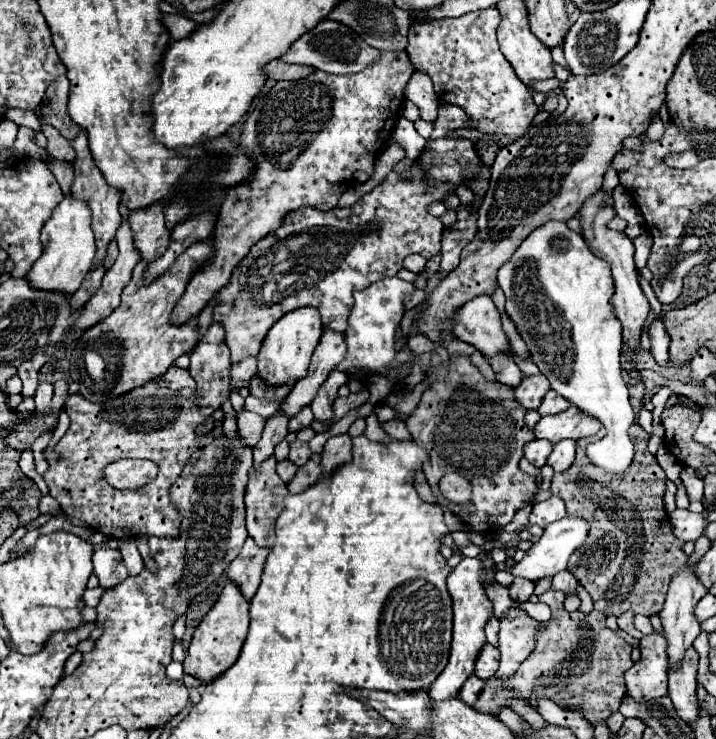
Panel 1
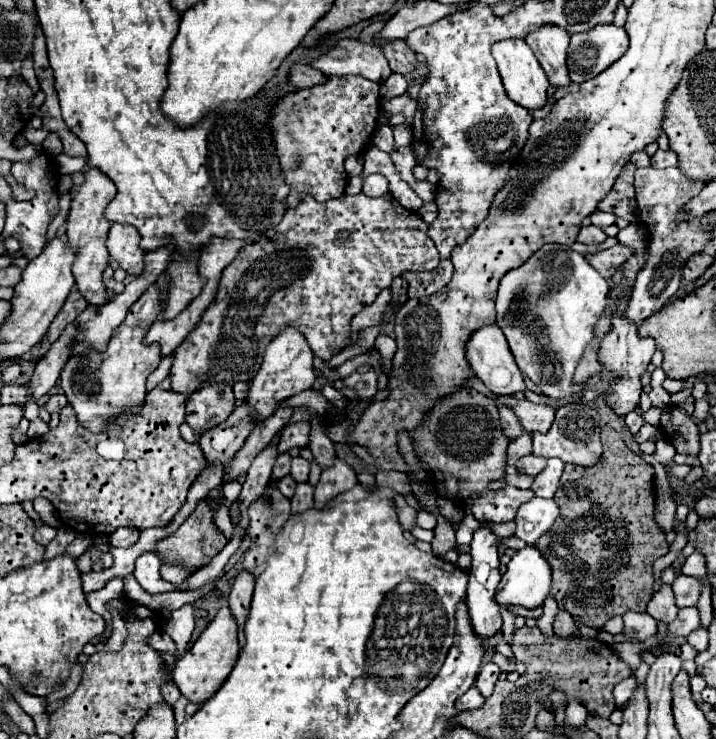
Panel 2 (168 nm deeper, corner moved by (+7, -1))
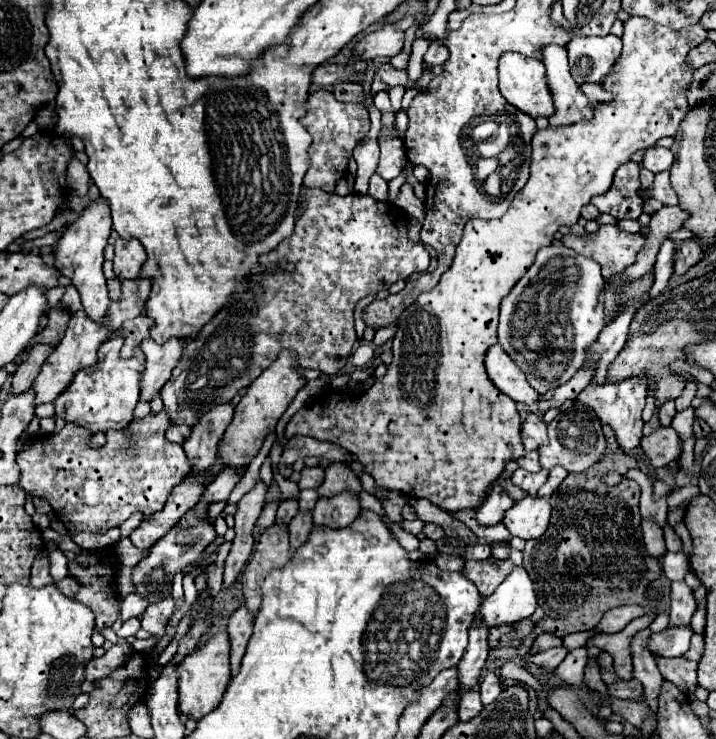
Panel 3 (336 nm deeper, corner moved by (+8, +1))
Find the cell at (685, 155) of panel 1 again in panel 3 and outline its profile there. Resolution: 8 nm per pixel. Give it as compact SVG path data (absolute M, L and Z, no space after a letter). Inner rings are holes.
M654 146L654 148L648 148L644 152L644 160L642 160L642 166L654 174L662 172L662 170L668 170L670 166L674 164L674 154L668 150L668 148L660 148L660 146Z

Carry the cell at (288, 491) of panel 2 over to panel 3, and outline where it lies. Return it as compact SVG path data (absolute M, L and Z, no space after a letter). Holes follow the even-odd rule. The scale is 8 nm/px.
M284 500L284 502L280 502L280 506L278 506L276 520L282 520L282 524L288 526L290 518L294 518L296 514L298 514L298 502L296 502L296 500Z

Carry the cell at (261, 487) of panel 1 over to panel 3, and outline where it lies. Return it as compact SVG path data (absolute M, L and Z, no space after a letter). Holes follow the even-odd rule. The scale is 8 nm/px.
M274 524L268 530L264 530L240 580L244 586L246 606L252 616L256 616L260 610L260 602L262 602L260 584L264 582L266 574L272 568L284 566L288 558L290 558L290 544L288 544L286 528L282 524Z

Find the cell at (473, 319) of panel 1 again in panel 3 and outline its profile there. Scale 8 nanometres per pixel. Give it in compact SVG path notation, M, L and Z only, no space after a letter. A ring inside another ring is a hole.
M500 344L492 346L486 354L486 372L494 386L518 404L532 406L538 402L538 392L528 384L524 372L508 358Z

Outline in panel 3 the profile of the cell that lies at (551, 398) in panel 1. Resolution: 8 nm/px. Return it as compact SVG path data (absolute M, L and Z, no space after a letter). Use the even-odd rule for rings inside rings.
M530 414L528 420L522 426L522 444L526 450L538 450L540 446L548 444L546 436L546 424L542 422L540 416Z

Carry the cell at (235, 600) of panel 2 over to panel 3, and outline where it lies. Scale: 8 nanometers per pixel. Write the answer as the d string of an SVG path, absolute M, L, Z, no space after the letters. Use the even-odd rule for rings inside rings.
M240 606L240 610L232 614L228 624L228 636L230 636L230 668L232 676L236 676L240 670L240 660L252 636L252 616L248 614L246 606Z

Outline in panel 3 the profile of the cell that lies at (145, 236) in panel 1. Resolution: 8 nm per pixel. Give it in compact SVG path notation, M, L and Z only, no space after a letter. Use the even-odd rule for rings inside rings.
M118 238L114 254L114 274L118 280L134 280L146 262L146 250L136 240Z

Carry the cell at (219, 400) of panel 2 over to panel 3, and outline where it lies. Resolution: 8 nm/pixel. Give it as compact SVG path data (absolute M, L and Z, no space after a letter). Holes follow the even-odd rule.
M220 404L204 414L198 426L192 428L192 434L182 444L192 464L190 474L208 474L208 470L212 470L212 462L218 456L218 442L222 440L222 434L230 424L232 414L232 404Z

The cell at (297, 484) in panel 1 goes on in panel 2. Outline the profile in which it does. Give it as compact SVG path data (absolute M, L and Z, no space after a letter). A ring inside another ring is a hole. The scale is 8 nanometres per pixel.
M309 482L297 484L295 496L291 498L291 514L299 514L313 506L313 486Z

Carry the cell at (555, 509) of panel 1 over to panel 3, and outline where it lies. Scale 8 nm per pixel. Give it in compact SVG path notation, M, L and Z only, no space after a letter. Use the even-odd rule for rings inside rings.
M530 498L516 502L506 514L502 524L508 528L512 536L518 536L522 540L540 538L544 530L548 528L550 520L550 504L544 498Z

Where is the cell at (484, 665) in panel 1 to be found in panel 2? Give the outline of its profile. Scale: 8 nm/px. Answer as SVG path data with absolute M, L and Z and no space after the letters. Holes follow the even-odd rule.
M485 662L485 664L483 664L483 668L481 668L479 676L477 676L475 686L479 688L479 692L481 692L485 698L493 692L493 686L495 686L499 674L501 674L501 670L499 670L499 666L497 666L495 662Z

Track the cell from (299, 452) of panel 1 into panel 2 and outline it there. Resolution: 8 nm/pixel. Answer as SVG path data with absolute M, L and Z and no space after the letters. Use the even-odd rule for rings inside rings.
M295 456L291 458L291 476L297 480L297 482L307 482L307 476L309 476L309 462L301 456Z

